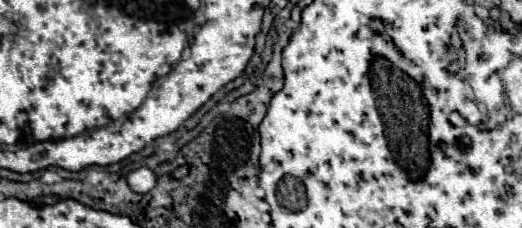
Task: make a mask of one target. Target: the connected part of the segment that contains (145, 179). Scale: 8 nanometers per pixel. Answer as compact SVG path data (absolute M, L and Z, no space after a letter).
M138 168L138 170L134 170L134 172L130 172L126 176L126 180L128 180L128 186L134 192L138 192L138 194L146 194L156 184L156 176L154 176L154 172L150 168Z

